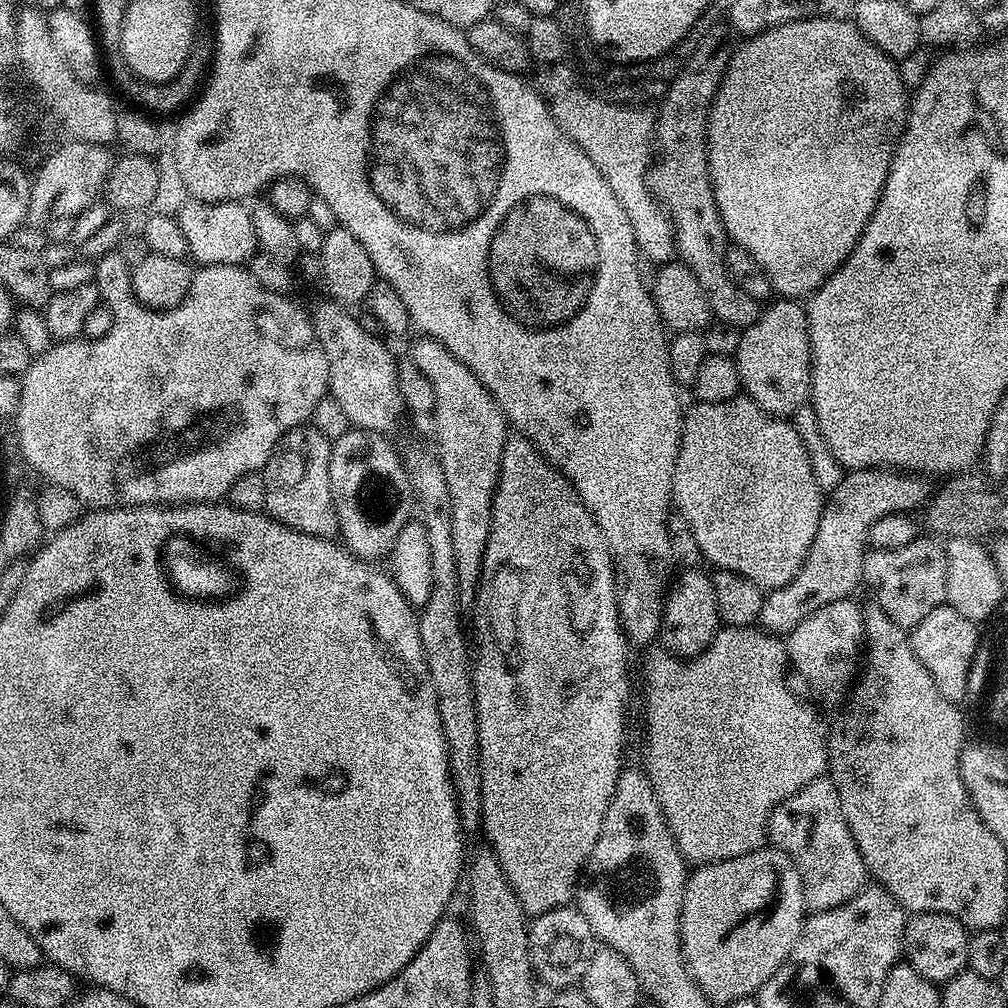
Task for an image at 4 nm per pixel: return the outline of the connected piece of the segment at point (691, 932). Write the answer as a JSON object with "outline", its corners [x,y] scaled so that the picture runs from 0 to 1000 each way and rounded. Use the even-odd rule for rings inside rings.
{"outline":[[[759,839],[751,845],[736,847],[732,851],[724,851],[707,857],[695,857],[679,876],[677,907],[675,908],[675,938],[679,940],[679,952],[683,955],[683,962],[690,971],[690,976],[698,983],[699,988],[706,993],[707,997],[720,998],[737,988],[753,985],[755,978],[782,952],[782,947],[788,942],[788,935],[792,935],[794,925],[798,922],[799,912],[798,876],[790,861],[790,856],[780,846],[773,845],[765,839]]]}

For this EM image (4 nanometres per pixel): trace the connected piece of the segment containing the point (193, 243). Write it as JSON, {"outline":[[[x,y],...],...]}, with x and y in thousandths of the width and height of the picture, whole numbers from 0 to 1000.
{"outline":[[[188,197],[187,202],[174,211],[177,224],[185,236],[187,254],[194,257],[195,263],[204,262],[236,262],[245,263],[246,257],[256,249],[254,229],[249,209],[241,201],[232,198],[218,198],[207,202],[204,198]]]}

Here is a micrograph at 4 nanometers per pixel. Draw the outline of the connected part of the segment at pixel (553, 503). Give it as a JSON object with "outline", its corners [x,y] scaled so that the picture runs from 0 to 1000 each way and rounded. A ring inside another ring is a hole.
{"outline":[[[508,435],[501,439],[498,458],[496,459],[496,477],[492,479],[492,489],[488,495],[488,521],[486,522],[486,534],[482,538],[482,550],[480,551],[480,565],[478,575],[478,595],[484,598],[484,607],[476,603],[469,613],[468,619],[472,622],[472,635],[470,631],[470,654],[468,657],[468,680],[472,689],[472,707],[474,708],[474,736],[476,737],[476,763],[478,764],[478,790],[480,792],[480,812],[478,814],[479,828],[484,828],[483,836],[488,842],[488,846],[494,851],[506,879],[514,887],[518,895],[521,906],[525,910],[531,911],[539,905],[545,905],[551,901],[559,901],[568,892],[569,882],[573,877],[573,870],[576,868],[579,856],[589,843],[589,835],[593,835],[593,827],[597,823],[597,815],[601,812],[601,804],[605,800],[605,792],[611,783],[611,777],[617,765],[615,749],[619,746],[619,713],[623,710],[623,689],[627,687],[627,679],[623,676],[623,646],[625,640],[623,632],[619,630],[619,623],[615,620],[615,606],[611,600],[611,569],[609,566],[609,557],[607,548],[603,545],[601,534],[589,518],[585,506],[575,497],[575,491],[567,484],[567,479],[562,473],[556,471],[553,464],[548,463],[531,444],[528,439],[519,435]]]}

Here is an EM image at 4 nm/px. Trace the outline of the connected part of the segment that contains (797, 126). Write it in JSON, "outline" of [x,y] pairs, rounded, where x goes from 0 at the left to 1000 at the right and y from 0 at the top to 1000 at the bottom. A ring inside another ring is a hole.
{"outline":[[[811,18],[808,20],[780,22],[779,24],[767,24],[752,33],[751,36],[741,37],[741,39],[731,47],[729,54],[724,58],[724,65],[712,85],[712,93],[708,97],[706,108],[702,114],[702,168],[704,169],[704,177],[706,178],[708,196],[712,204],[712,212],[718,221],[718,227],[722,230],[723,239],[725,239],[729,245],[740,248],[746,253],[748,260],[752,260],[752,264],[756,264],[756,268],[760,268],[760,276],[764,276],[767,287],[769,287],[771,291],[774,290],[773,293],[778,296],[805,295],[810,287],[814,286],[814,284],[835,265],[838,256],[845,251],[847,244],[851,240],[851,236],[859,228],[859,224],[871,204],[873,193],[879,185],[879,173],[883,169],[883,161],[889,152],[889,143],[892,141],[893,135],[897,132],[897,127],[901,123],[903,91],[897,86],[890,61],[886,60],[884,56],[880,56],[875,50],[871,50],[871,46],[867,46],[867,42],[863,42],[852,32],[848,23],[842,22],[840,19],[838,19],[839,21],[829,19],[830,18]]]}

